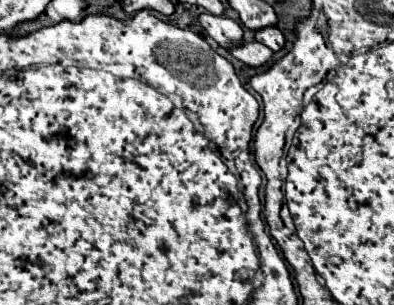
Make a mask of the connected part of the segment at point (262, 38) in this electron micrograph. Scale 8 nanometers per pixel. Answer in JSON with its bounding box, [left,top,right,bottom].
[254,26,284,52]

